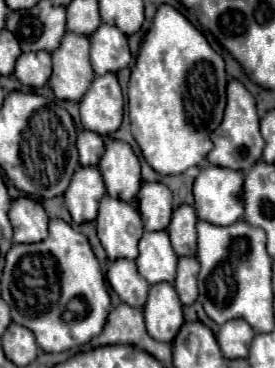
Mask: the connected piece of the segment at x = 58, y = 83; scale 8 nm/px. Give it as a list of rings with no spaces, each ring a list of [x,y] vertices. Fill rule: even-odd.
[[[65,32],[63,42],[55,52],[51,52],[51,58],[53,58],[53,74],[49,78],[51,90],[59,100],[79,102],[95,76],[89,62],[89,38]]]

